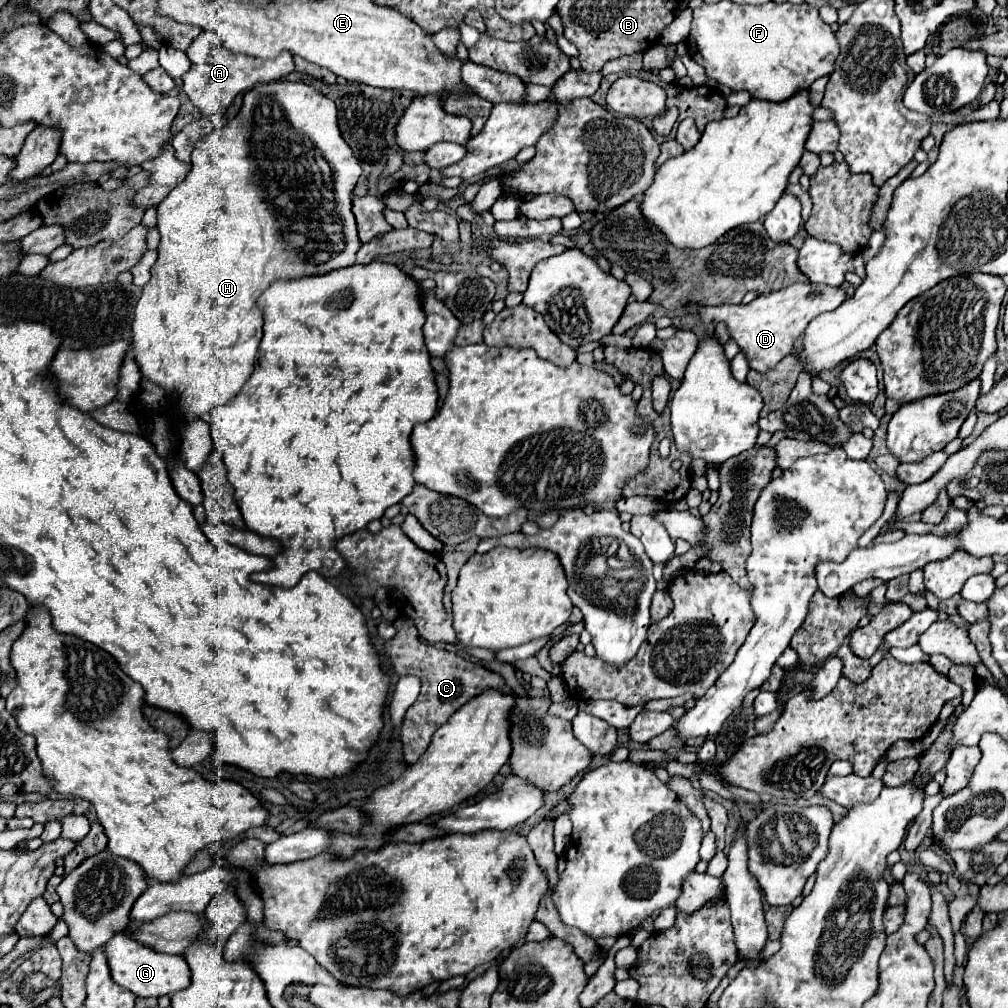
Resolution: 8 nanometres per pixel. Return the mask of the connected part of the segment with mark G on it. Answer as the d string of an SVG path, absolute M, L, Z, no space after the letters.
M116 934L106 944L106 950L108 950L108 964L110 964L112 980L136 996L142 996L142 998L172 996L174 992L180 992L190 986L190 970L182 956L168 956L168 954L152 952L152 948L136 944L136 940L132 940L130 934Z

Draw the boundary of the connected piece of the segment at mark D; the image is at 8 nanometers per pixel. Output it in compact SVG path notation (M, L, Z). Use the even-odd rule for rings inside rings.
M792 284L780 292L770 292L758 296L750 304L738 306L710 306L698 308L696 314L702 324L724 322L728 326L730 338L740 346L740 352L746 354L750 368L756 372L772 370L784 356L794 350L796 338L800 338L806 326L820 316L822 312L836 310L846 300L842 288L832 288L826 284Z

